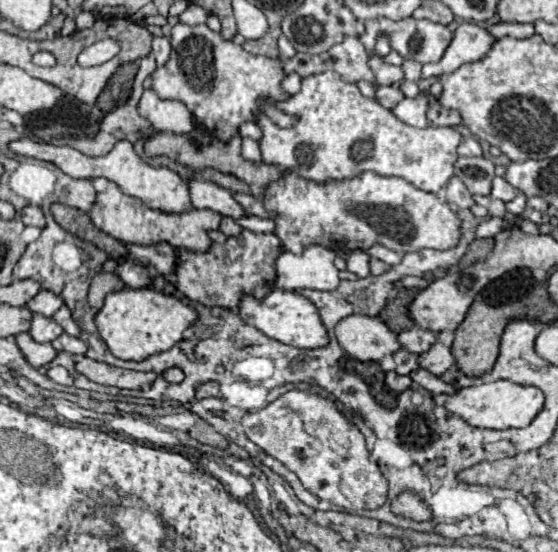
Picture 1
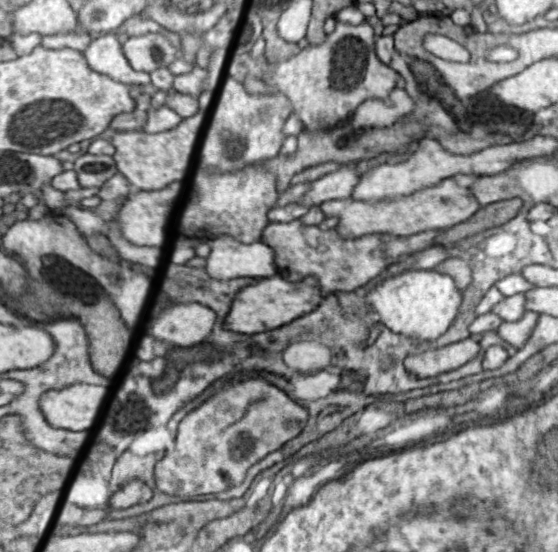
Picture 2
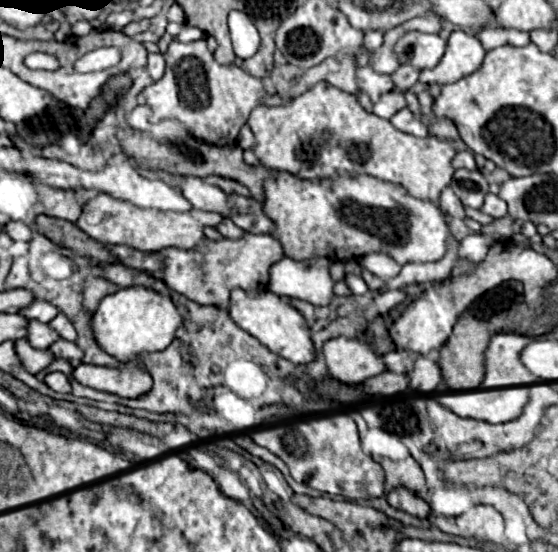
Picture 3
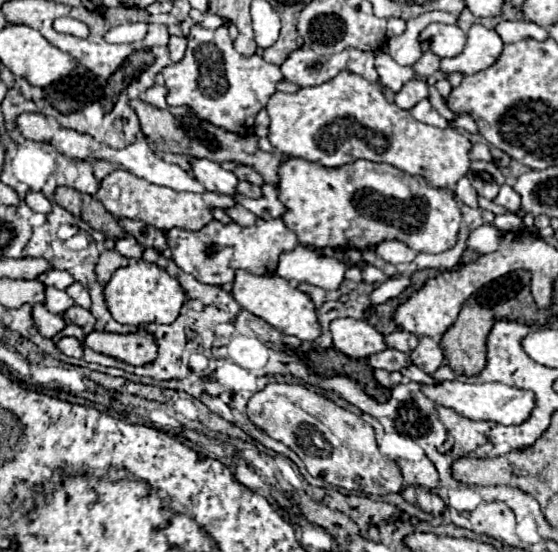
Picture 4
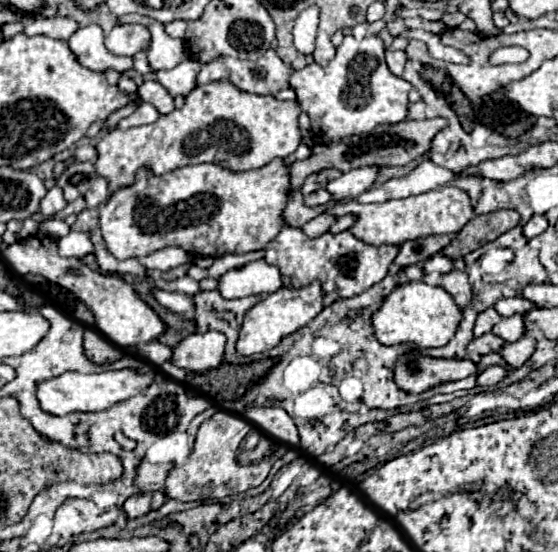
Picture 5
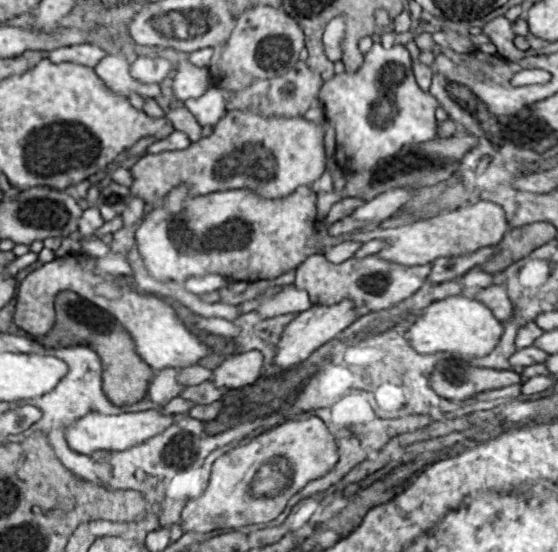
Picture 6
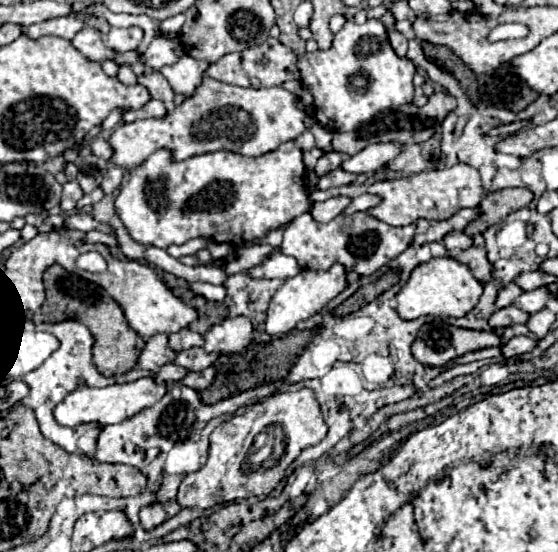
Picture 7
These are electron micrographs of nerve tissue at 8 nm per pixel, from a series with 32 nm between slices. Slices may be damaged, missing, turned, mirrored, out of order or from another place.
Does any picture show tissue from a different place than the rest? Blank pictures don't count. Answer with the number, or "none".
none

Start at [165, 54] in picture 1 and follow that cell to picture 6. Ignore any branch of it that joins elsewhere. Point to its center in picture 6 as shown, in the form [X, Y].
[422, 73]

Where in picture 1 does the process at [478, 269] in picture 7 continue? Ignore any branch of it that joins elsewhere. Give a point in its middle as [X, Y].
[102, 284]

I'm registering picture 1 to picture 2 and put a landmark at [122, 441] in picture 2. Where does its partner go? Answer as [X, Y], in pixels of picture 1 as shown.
[421, 455]

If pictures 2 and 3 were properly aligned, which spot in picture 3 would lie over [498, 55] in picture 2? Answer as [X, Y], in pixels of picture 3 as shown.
[44, 64]

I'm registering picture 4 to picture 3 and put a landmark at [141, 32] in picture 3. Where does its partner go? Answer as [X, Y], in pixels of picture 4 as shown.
[165, 13]

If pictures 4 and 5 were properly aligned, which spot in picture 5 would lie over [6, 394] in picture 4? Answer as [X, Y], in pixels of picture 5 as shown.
[549, 422]

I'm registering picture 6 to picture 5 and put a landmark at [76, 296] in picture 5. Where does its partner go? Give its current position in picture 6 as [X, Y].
[111, 317]

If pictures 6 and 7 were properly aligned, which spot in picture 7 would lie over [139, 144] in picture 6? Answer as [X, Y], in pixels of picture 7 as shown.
[115, 114]

